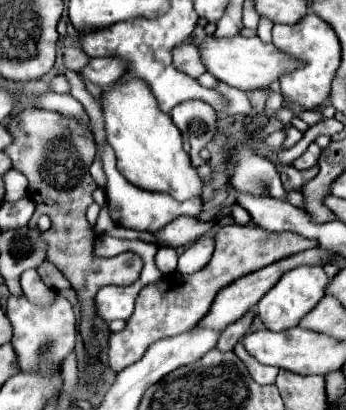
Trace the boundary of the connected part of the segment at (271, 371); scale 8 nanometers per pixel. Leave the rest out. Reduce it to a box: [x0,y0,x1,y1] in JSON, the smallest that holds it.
[234,343,278,385]

